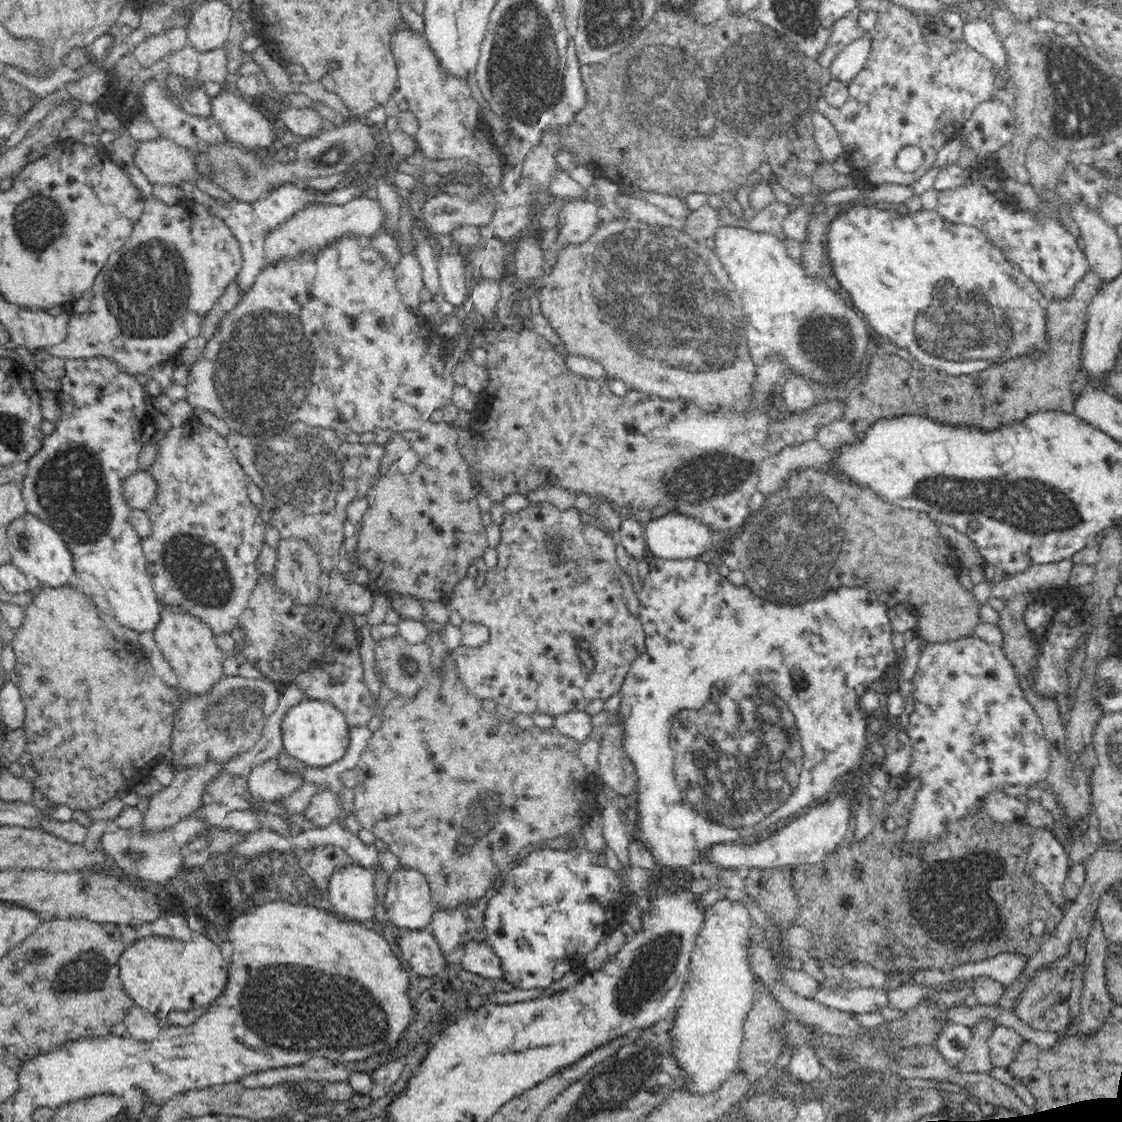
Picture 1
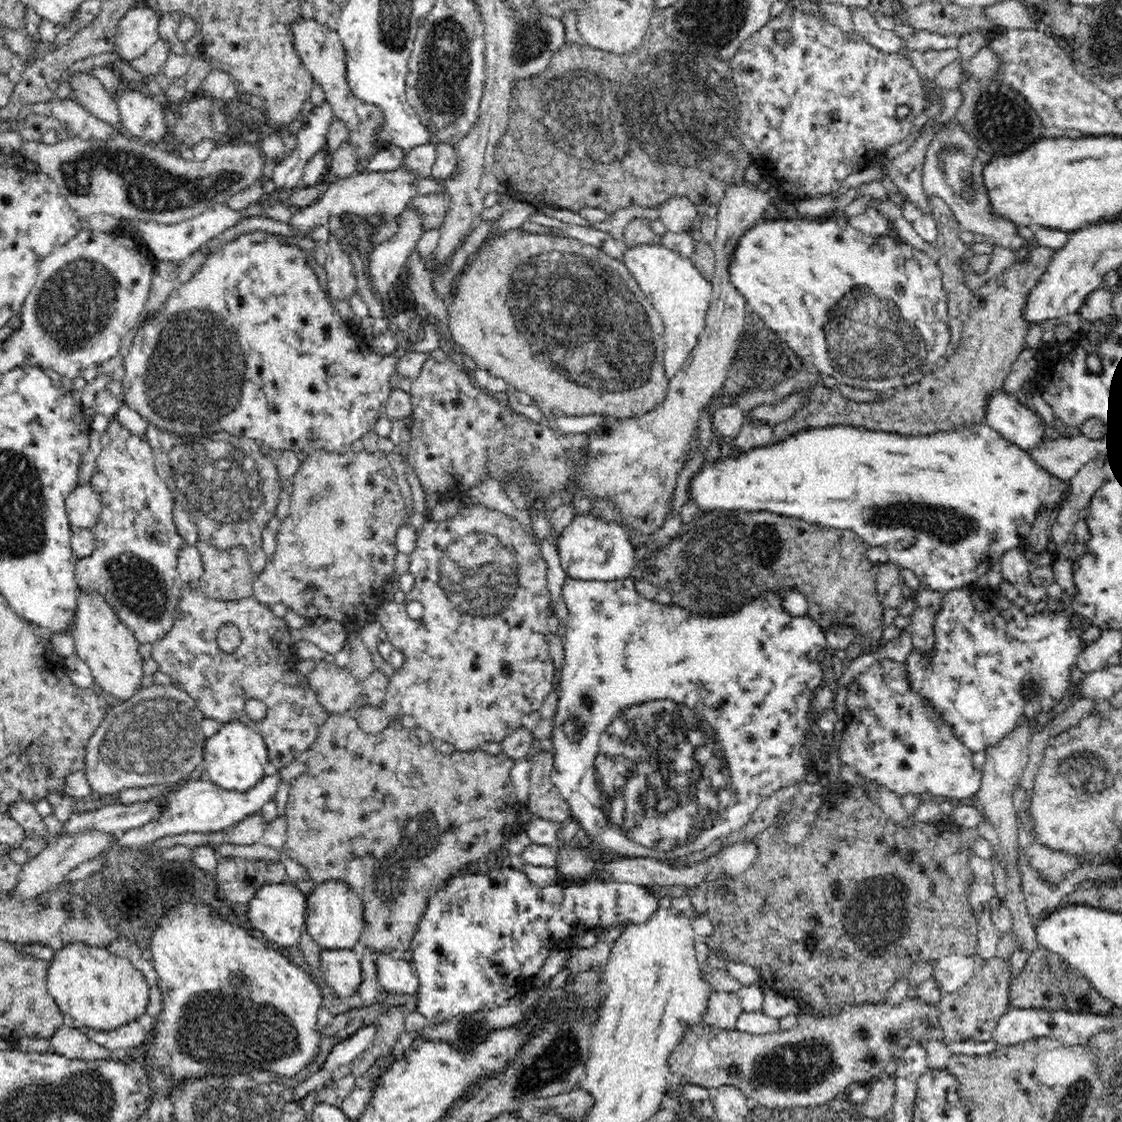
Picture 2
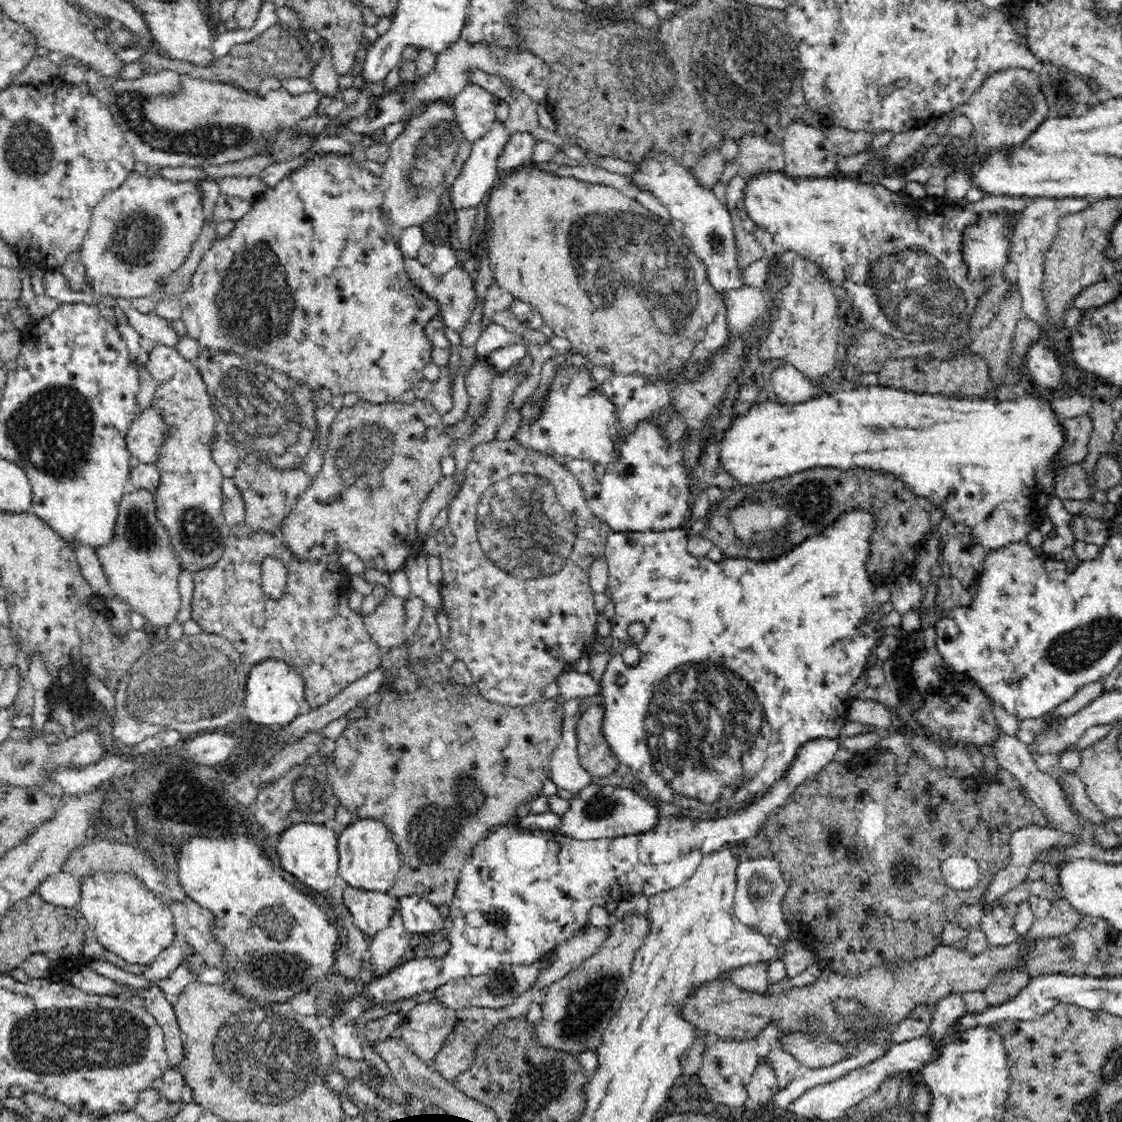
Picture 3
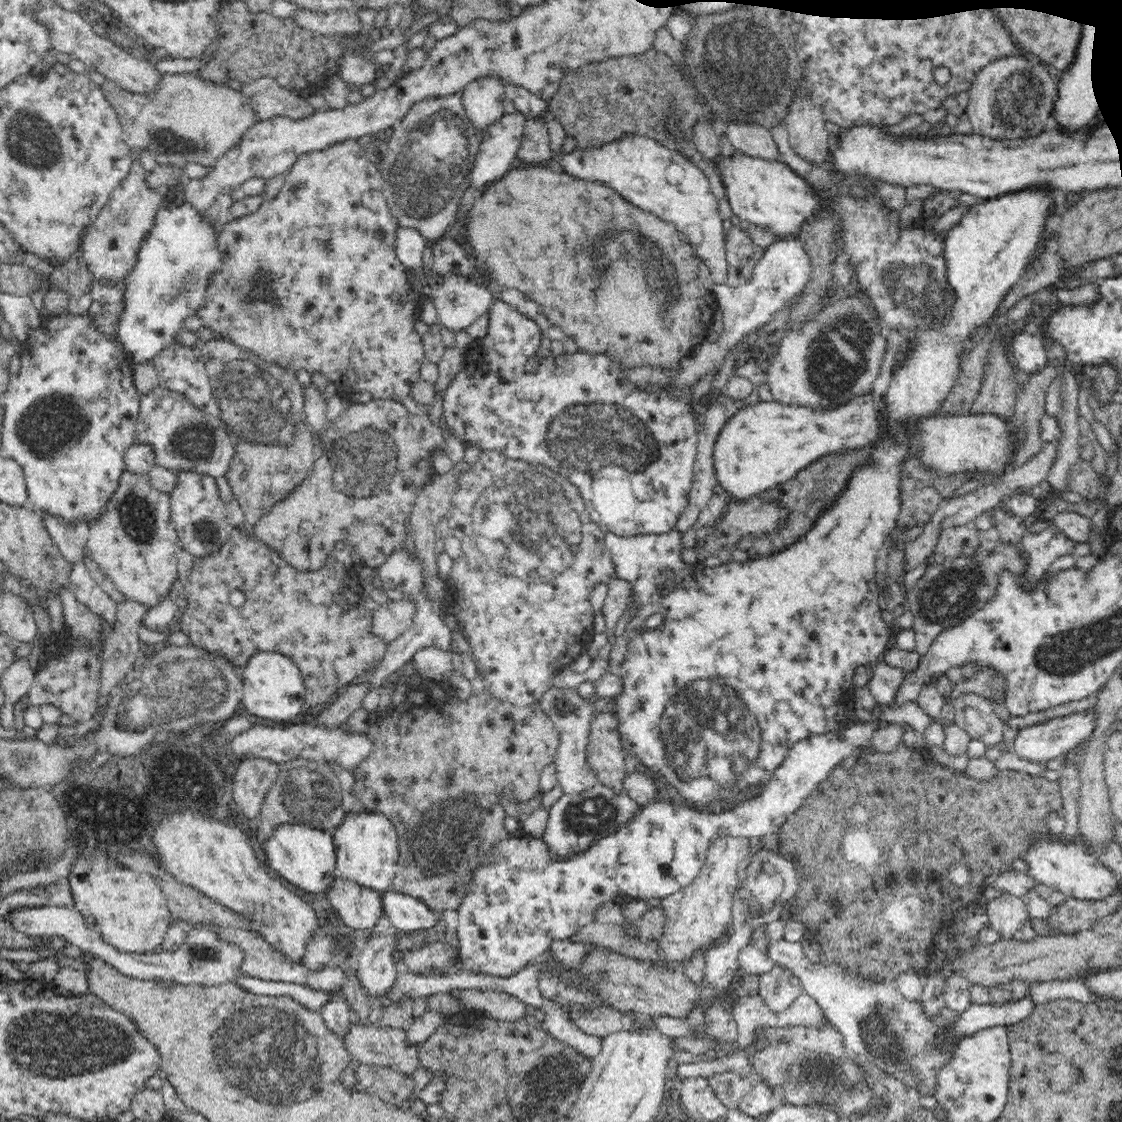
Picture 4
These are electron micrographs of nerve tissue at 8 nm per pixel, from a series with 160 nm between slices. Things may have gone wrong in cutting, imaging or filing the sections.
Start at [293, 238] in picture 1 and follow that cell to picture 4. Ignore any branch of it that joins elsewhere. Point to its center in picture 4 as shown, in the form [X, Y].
[483, 100]

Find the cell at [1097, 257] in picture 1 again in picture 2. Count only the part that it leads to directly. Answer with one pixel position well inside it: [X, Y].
[960, 180]

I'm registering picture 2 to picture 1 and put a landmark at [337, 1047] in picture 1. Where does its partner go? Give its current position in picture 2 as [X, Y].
[266, 1073]

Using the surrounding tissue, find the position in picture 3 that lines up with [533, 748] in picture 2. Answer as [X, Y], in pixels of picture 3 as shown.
[575, 699]

